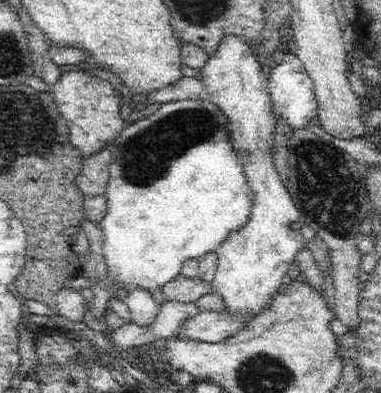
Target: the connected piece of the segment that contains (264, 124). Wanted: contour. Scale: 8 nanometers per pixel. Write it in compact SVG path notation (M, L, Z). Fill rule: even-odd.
M229 35L201 67L199 74L208 91L208 100L228 119L229 144L241 159L249 201L252 201L248 221L238 230L228 233L215 251L217 272L212 286L223 296L224 309L250 314L250 318L270 304L282 285L283 277L288 275L291 263L306 247L307 241L301 236L304 223L300 210L275 167L273 147L278 122L273 113L268 79L255 56L254 47L237 36Z

